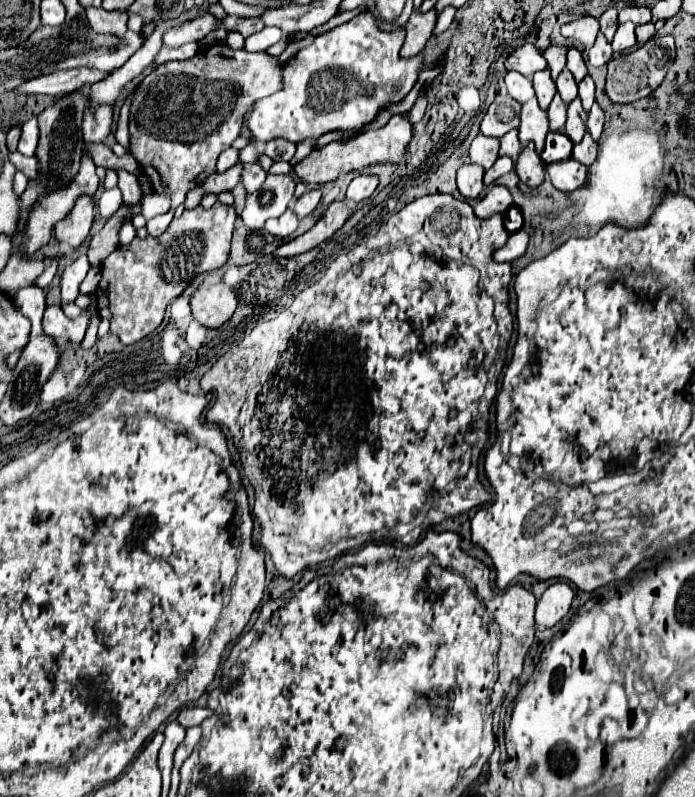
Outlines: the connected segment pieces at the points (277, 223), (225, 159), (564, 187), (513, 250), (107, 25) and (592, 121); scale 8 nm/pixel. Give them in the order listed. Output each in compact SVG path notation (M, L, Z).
M287 209L281 217L269 219L269 221L265 223L265 229L267 229L271 235L277 235L277 237L289 237L289 235L295 233L297 225L299 225L299 219L297 219L295 211L293 211L293 209Z
M229 147L229 149L225 149L225 151L219 155L217 171L219 171L219 173L225 173L225 171L227 171L227 169L231 169L237 161L239 161L239 149Z
M575 159L557 161L547 165L547 175L551 177L551 183L565 193L571 193L585 185L587 181L587 167L583 163L577 163Z
M519 229L519 231L509 235L509 241L499 251L495 251L493 259L495 261L515 261L515 259L519 259L527 251L527 243L529 243L527 231Z
M89 7L87 19L95 33L103 33L103 35L125 35L127 33L127 15L125 13L113 13L113 11L105 11L101 7L99 9Z
M595 103L595 105L591 107L589 119L587 119L587 129L589 129L589 133L593 135L595 141L597 141L597 139L601 137L601 133L603 133L603 123L605 123L605 113L603 113L603 109Z

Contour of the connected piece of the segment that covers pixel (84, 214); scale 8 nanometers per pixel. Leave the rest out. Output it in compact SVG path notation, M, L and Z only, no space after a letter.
M87 195L79 197L73 211L55 225L55 237L71 247L81 247L89 237L93 217L95 217L93 197Z

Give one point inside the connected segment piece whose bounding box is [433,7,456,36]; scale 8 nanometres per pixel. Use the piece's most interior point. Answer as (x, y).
(445, 18)

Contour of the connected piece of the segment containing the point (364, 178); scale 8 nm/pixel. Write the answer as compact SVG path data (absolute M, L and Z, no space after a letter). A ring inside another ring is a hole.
M357 175L351 181L349 189L347 189L347 197L355 199L357 203L361 203L361 201L365 201L365 199L369 199L373 195L377 185L379 185L379 177L377 175Z

